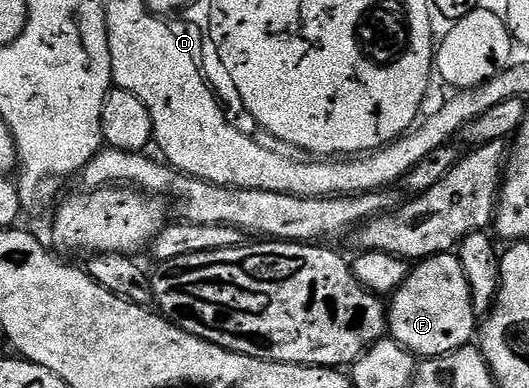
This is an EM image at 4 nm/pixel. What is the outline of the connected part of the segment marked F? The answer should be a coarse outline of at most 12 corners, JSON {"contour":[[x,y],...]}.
{"contour":[[435,253],[391,294],[386,329],[420,359],[463,349],[478,315],[460,258]]}

